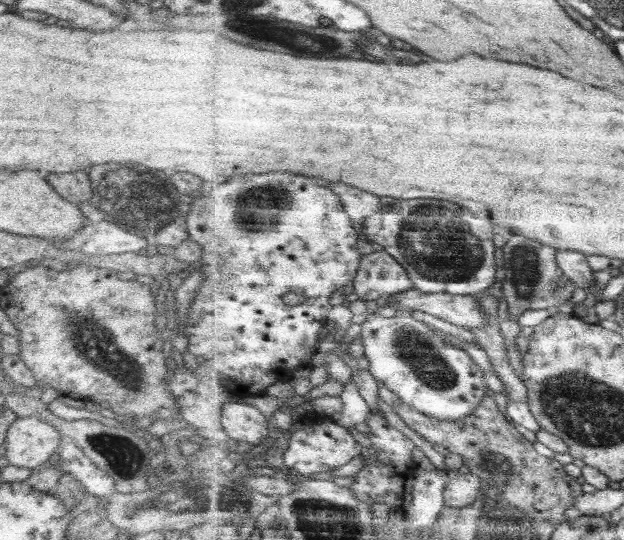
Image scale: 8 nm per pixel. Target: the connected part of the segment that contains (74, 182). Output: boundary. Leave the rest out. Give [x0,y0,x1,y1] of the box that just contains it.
[45,172,92,204]

